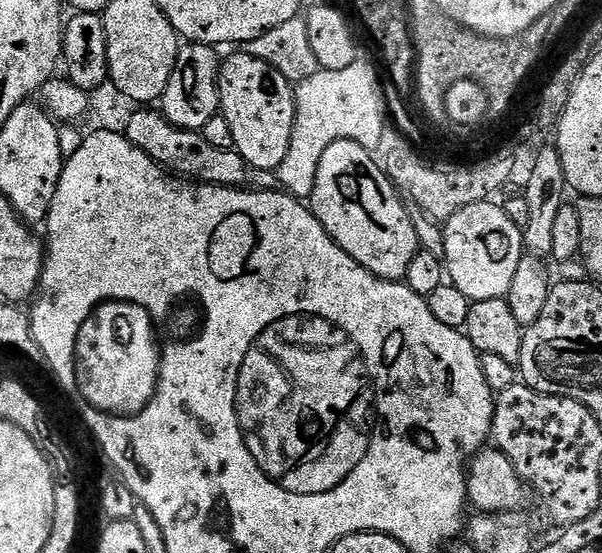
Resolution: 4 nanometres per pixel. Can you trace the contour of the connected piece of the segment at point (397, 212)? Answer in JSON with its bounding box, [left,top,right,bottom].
[310,139,421,282]

